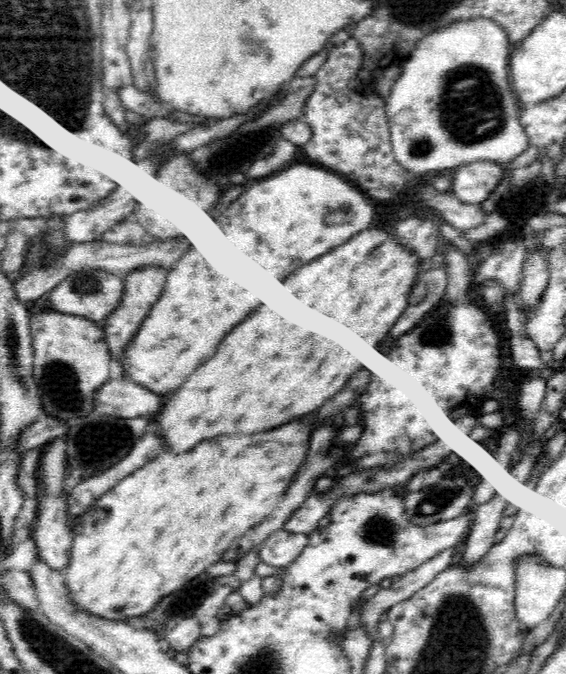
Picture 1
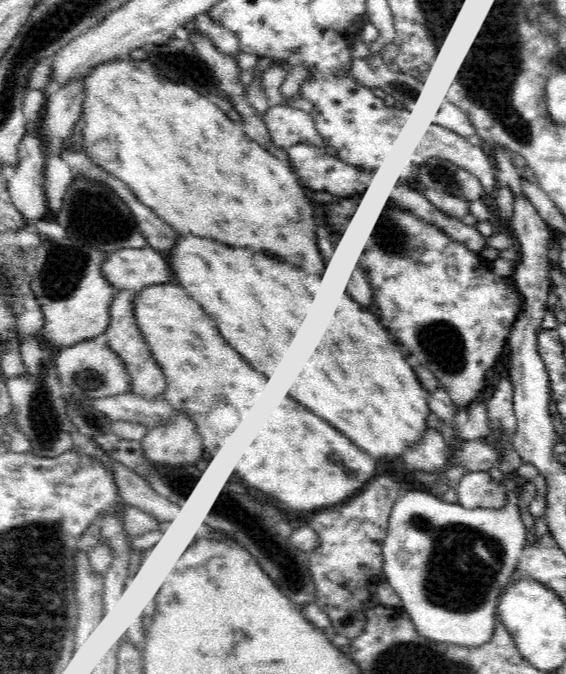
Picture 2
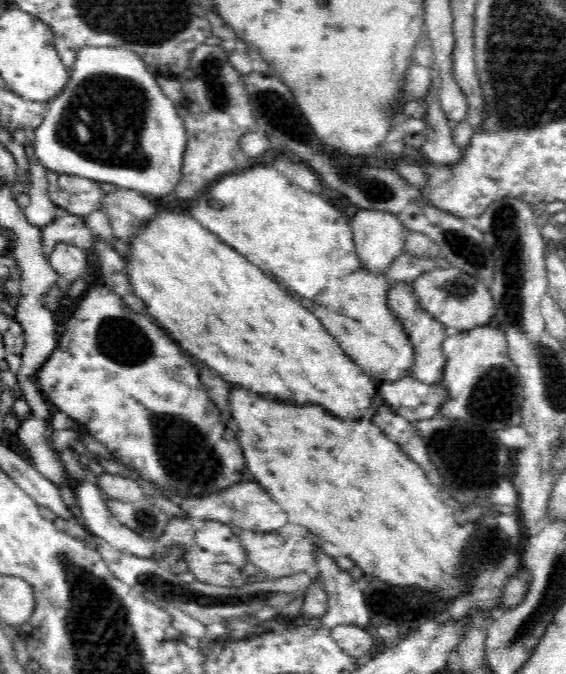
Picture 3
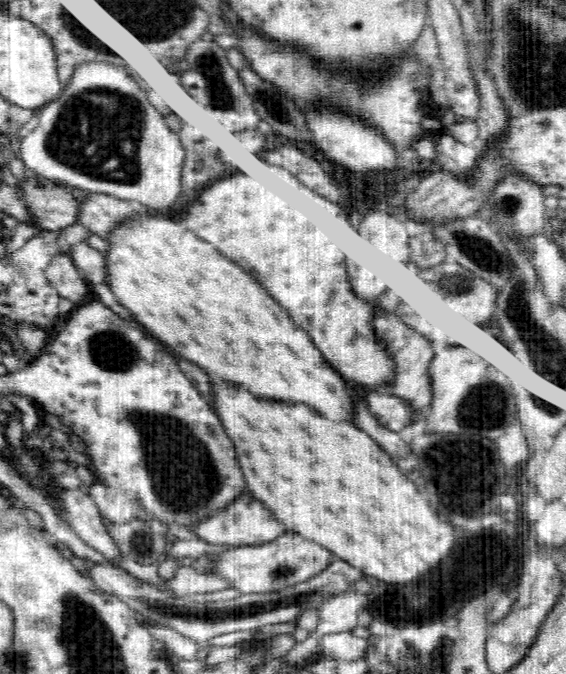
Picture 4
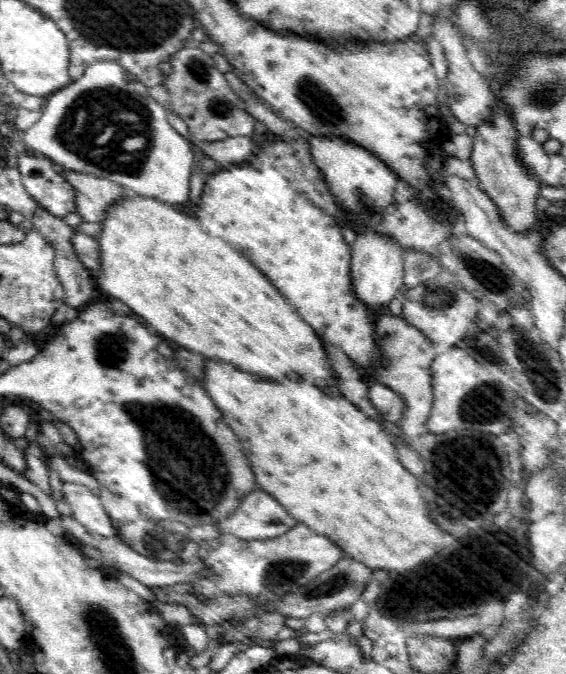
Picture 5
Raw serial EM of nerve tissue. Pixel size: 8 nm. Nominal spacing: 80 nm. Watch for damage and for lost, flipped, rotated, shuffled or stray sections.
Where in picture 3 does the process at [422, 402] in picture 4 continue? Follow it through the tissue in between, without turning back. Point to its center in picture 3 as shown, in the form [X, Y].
[429, 335]

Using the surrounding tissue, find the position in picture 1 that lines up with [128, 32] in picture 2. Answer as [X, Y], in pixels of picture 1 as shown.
[115, 641]

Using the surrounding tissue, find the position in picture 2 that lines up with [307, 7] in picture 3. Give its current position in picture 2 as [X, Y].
[257, 672]

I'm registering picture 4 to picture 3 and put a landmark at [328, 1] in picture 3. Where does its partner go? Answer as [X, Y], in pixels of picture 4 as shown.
[329, 0]

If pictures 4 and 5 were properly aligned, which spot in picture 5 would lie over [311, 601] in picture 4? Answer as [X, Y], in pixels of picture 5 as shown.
[315, 595]

